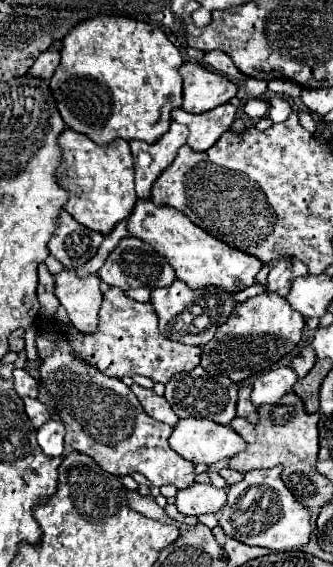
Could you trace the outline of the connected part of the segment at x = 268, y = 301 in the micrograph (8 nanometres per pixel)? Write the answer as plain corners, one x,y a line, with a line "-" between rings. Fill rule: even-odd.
263,292
255,298
241,302
235,314
219,328
215,338
207,342
201,354
201,366
209,374
221,374
233,382
241,382
249,376
257,376
273,368
283,356
287,356
301,340
305,318
295,312
279,294

